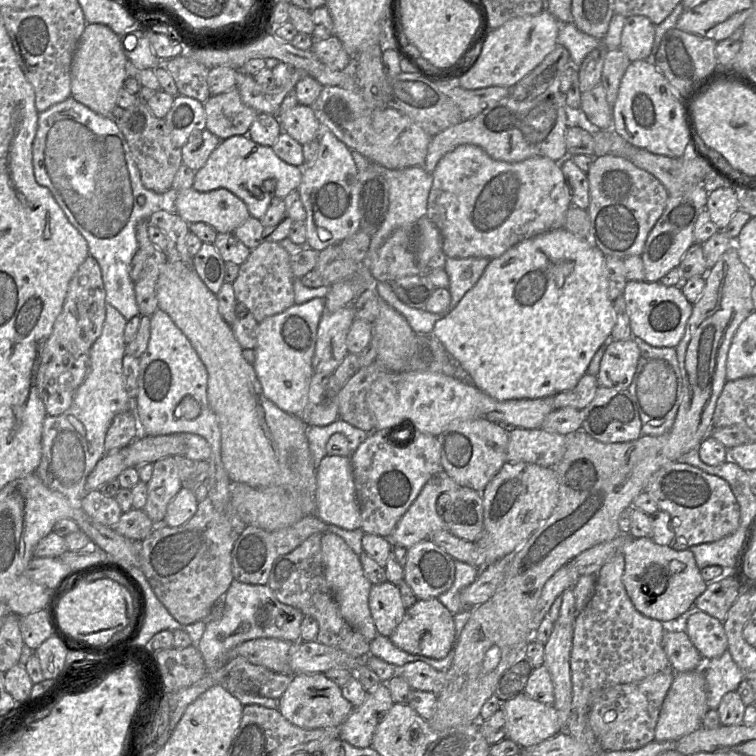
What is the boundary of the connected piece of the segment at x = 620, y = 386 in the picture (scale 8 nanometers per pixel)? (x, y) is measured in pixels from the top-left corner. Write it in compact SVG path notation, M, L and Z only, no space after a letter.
M634 338L628 340L611 340L602 357L598 384L615 390L626 390L631 385L640 350Z

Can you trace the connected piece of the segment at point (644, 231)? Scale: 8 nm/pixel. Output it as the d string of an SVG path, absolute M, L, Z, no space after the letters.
M615 155L594 157L587 178L587 211L595 245L606 256L622 260L630 256L641 256L650 231L665 210L669 198L666 188L649 172L638 168L630 160Z

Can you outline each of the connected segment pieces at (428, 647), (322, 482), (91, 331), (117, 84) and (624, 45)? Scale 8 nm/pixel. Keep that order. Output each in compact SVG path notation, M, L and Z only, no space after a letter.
M438 598L418 600L406 609L403 620L389 636L392 643L399 649L433 659L443 659L455 645L454 615Z
M325 455L316 469L316 516L327 525L345 530L361 528L361 516L356 499L352 465L349 457Z
M89 255L69 284L62 311L44 345L37 370L38 393L47 415L58 416L71 406L75 392L87 375L91 347L102 333L105 305L101 268L97 260Z
M86 24L72 59L71 96L95 113L111 117L112 110L117 106L118 93L123 88L124 81L127 78L126 63L127 58L118 34L104 24Z
M635 15L626 18L621 35L620 49L631 62L651 59L655 28L656 26L646 16Z

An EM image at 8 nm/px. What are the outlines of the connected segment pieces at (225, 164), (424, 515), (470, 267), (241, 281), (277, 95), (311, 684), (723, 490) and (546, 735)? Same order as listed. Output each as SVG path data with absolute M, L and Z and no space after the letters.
M236 135L221 140L205 165L196 171L192 188L199 192L227 189L246 204L251 217L261 220L274 198L284 199L290 192L298 190L302 177L303 168L284 162L275 154L272 147L258 144L248 135Z
M444 470L432 476L391 533L389 539L392 547L399 545L409 549L417 542L429 539L434 532L447 530L445 521L437 511L438 499L459 487Z
M481 257L447 258L444 271L449 277L449 310L454 309L463 296L476 285L490 260L492 259Z
M263 240L257 248L251 250L247 260L239 266L238 277L232 286L237 303L243 304L260 323L295 304L294 278L291 255L280 243Z
M295 69L289 81L280 87L267 88L258 84L253 76L238 72L238 89L242 101L258 113L266 113L277 117L278 110L288 93L294 90L299 80L308 75L304 70Z
M324 673L291 674L292 679L278 699L278 711L291 724L303 729L338 729L354 707L342 696L341 687Z
M676 461L661 467L652 476L646 491L660 510L669 513L675 534L671 547L677 551L720 540L739 527L740 506L729 484L685 462Z
M522 692L502 704L507 738L527 749L562 732L554 705L547 705Z

